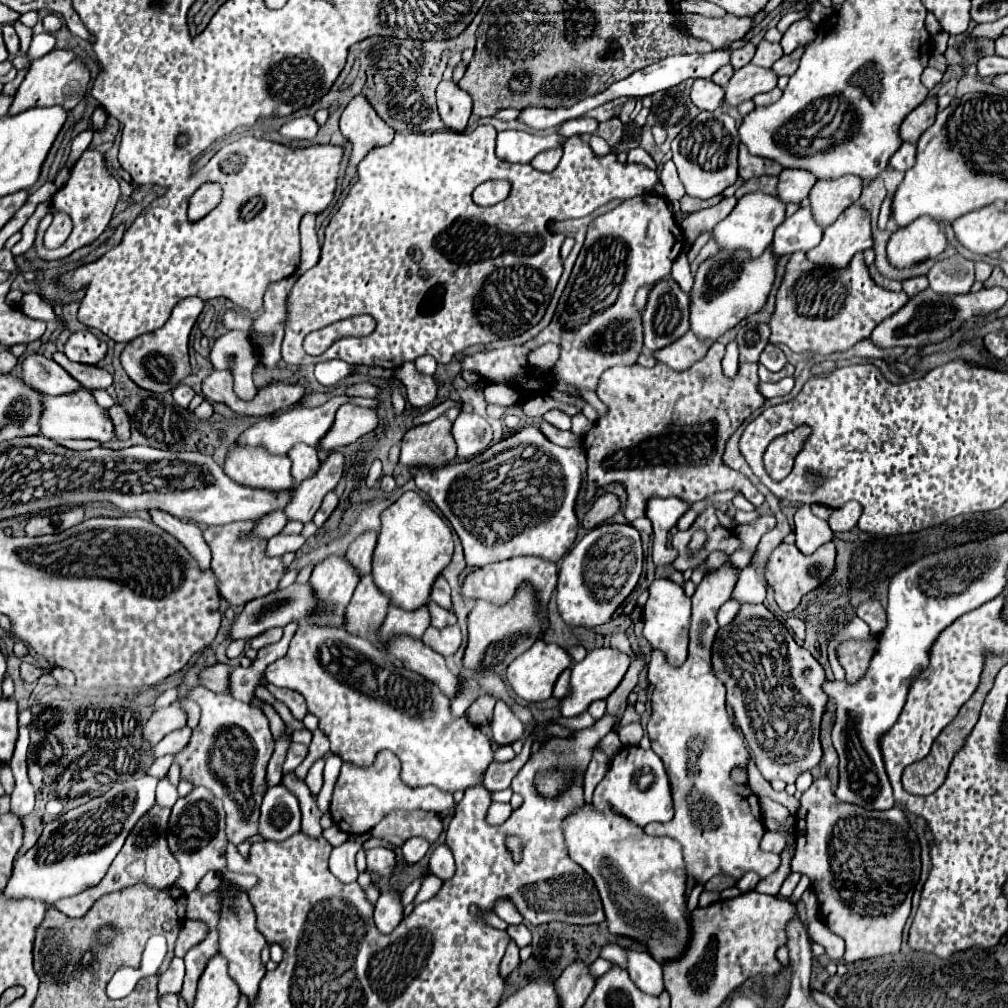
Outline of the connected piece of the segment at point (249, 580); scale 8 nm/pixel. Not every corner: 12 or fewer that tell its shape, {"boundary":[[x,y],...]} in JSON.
{"boundary":[[256,522],[208,526],[212,570],[230,606],[278,588]]}

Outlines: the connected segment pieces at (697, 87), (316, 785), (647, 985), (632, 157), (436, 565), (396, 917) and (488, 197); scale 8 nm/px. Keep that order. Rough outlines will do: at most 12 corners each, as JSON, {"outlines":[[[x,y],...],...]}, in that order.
{"outlines":[[[694,80],[690,98],[700,110],[714,112],[724,90],[712,80]],[[326,758],[311,766],[304,780],[315,797],[323,785]],[[630,950],[628,974],[650,996],[664,990],[662,966]],[[644,148],[628,152],[628,162],[644,164],[656,170],[654,160]],[[416,492],[381,514],[376,586],[416,610],[454,554]],[[394,888],[380,892],[374,922],[384,934],[404,918],[402,894]],[[502,180],[480,184],[472,198],[480,206],[506,200],[510,184]]]}

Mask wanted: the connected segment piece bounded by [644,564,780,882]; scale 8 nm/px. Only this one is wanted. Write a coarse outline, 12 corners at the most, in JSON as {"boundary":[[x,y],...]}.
{"boundary":[[740,570],[692,596],[688,658],[648,662],[646,730],[696,882],[766,878],[750,752],[712,672],[716,612]]}

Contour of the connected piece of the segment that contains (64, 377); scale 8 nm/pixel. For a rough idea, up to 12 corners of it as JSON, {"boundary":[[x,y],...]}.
{"boundary":[[42,354],[24,360],[26,384],[50,396],[80,390],[62,366]]}

